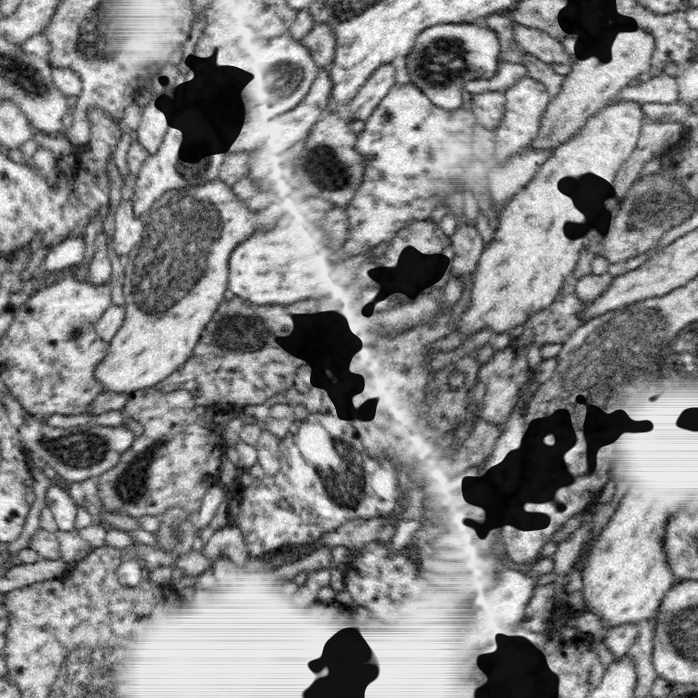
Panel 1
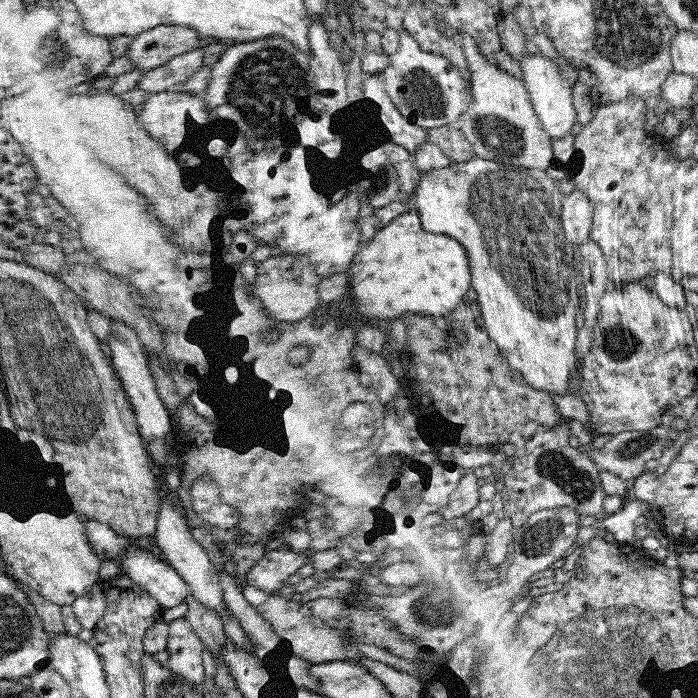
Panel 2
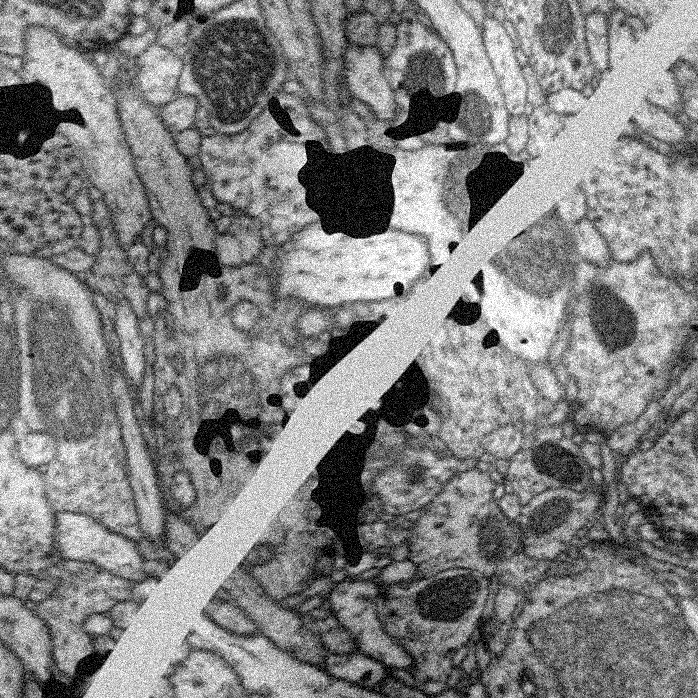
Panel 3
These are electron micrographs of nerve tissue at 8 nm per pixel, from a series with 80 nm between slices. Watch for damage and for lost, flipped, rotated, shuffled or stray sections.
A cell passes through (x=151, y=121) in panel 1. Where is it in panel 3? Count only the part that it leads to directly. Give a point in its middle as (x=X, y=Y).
(x=495, y=40)

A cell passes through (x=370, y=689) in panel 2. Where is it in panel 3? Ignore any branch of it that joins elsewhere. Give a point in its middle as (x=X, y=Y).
(x=352, y=666)

